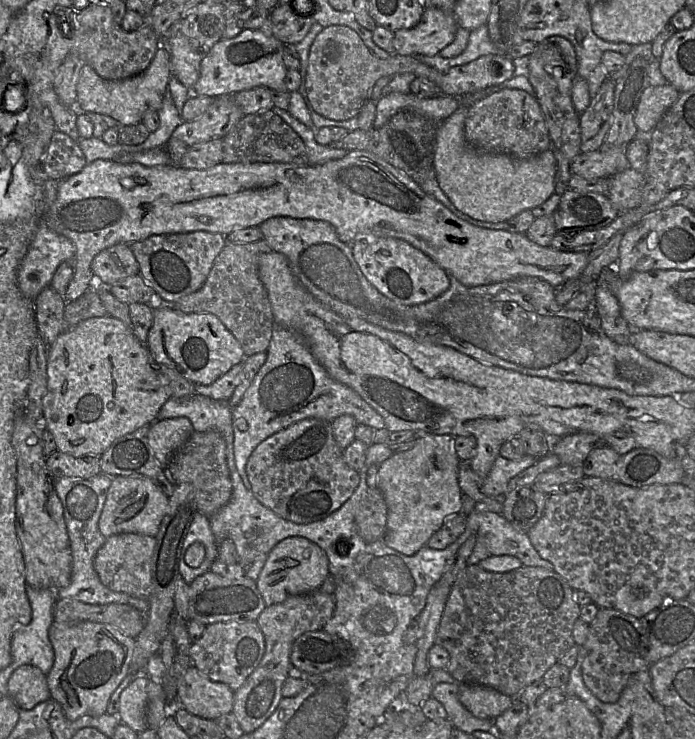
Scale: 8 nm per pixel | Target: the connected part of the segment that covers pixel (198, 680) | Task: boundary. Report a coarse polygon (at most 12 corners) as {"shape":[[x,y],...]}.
{"shape":[[192,665],[177,680],[191,714],[231,713],[235,692]]}

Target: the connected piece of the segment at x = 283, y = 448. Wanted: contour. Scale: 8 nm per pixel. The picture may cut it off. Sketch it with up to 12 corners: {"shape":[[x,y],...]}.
{"shape":[[332,422],[263,440],[246,473],[257,500],[297,524],[351,497],[359,473]]}

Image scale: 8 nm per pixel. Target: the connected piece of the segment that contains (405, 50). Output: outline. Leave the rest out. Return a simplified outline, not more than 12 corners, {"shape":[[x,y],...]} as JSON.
{"shape":[[426,8],[394,32],[395,54],[435,56],[453,42],[453,13]]}

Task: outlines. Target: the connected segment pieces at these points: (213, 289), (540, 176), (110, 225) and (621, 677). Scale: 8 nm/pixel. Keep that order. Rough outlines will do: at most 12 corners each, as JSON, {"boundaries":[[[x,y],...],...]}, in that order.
{"boundaries":[[[228,241],[203,286],[176,302],[216,315],[246,356],[275,325],[258,271],[271,248]],[[467,107],[437,125],[438,184],[459,211],[502,222],[555,194],[552,147],[478,150]],[[367,150],[203,170],[98,159],[44,222],[102,250],[276,216],[404,240],[467,287],[578,278],[588,252],[470,224]],[[599,608],[582,649],[582,679],[615,703],[649,669],[644,618]]]}

